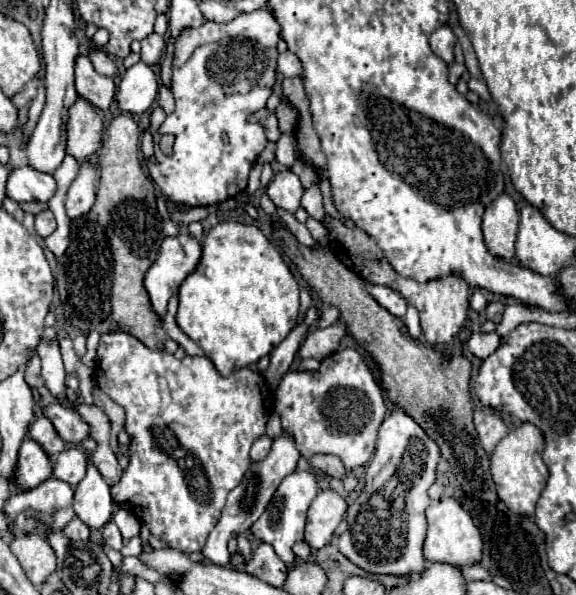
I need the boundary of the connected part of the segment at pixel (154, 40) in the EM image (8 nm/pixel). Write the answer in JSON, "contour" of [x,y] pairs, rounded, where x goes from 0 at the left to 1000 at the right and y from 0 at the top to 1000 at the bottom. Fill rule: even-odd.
{"contour":[[[260,55],[253,66],[247,66],[247,99],[278,99],[281,89],[285,89],[285,79],[288,79],[288,69],[281,59],[274,55]]]}

